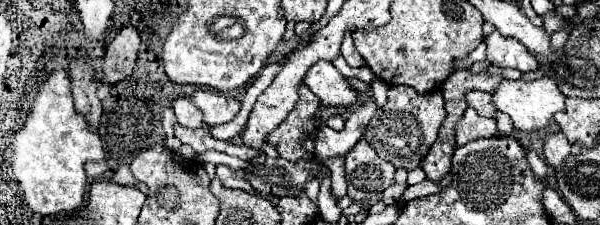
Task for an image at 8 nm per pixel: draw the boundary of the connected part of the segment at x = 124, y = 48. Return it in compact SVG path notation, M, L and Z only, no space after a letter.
M133 26L121 28L115 34L111 44L107 44L103 56L103 66L101 66L103 84L117 84L133 72L139 44L141 44L141 36Z

